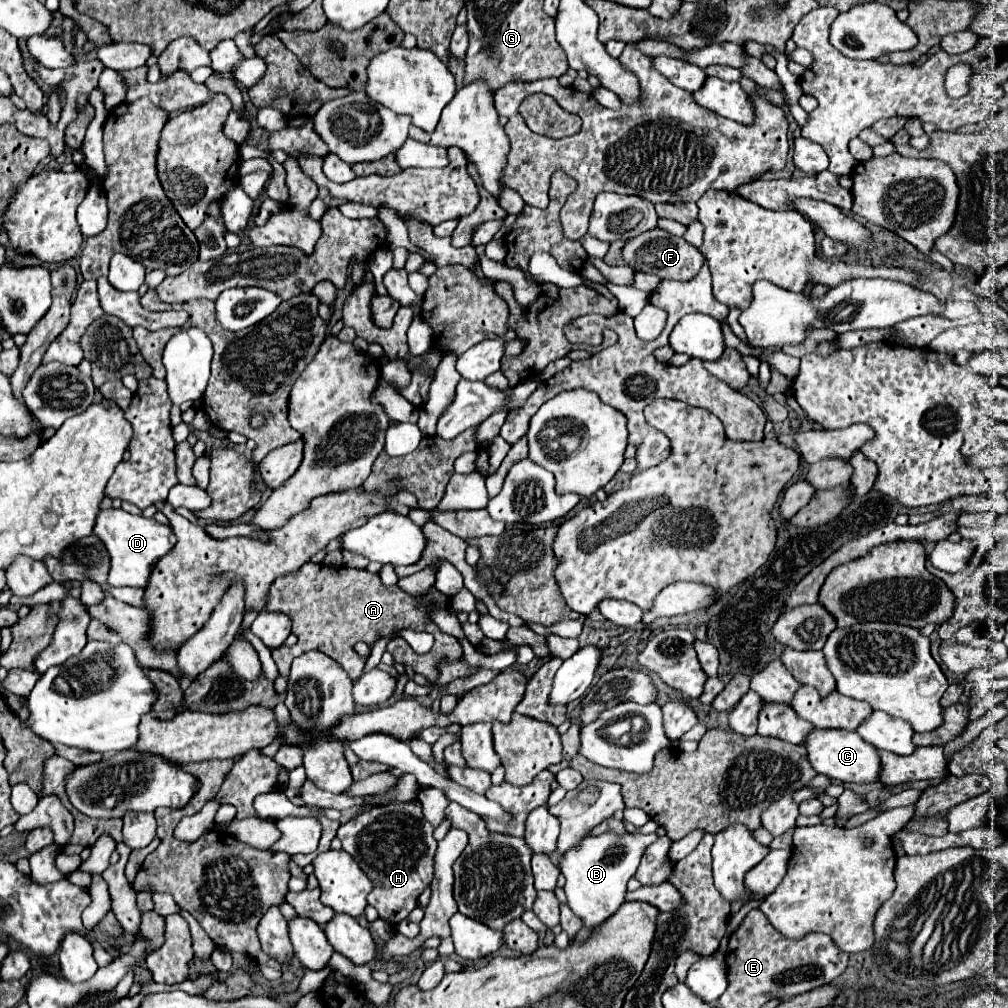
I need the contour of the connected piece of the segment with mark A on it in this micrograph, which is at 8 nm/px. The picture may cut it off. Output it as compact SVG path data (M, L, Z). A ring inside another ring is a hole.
M307 562L305 566L301 566L299 572L289 574L289 602L287 576L277 578L277 582L273 582L269 590L267 610L289 614L293 620L293 634L299 638L297 644L291 648L273 650L273 660L279 668L279 674L283 678L289 678L289 666L299 652L321 650L327 656L333 656L333 660L343 666L351 680L357 680L361 676L365 658L355 652L355 642L365 642L369 648L373 648L375 642L379 642L381 638L389 638L385 650L391 652L395 662L411 666L415 674L421 674L433 682L433 678L437 676L437 662L441 662L441 658L449 658L449 662L461 658L459 640L441 632L429 616L429 612L433 612L435 608L447 608L447 604L443 604L447 600L449 598L435 586L431 586L429 592L423 596L413 596L403 592L399 586L383 586L379 574L371 574L367 570L353 570L345 566L331 568L325 564ZM401 630L423 630L433 634L435 644L431 652L415 654L411 646L399 636Z

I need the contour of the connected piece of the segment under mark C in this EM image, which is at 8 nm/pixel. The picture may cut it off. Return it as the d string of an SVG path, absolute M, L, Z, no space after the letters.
M813 728L803 742L807 758L815 772L841 782L875 782L879 778L879 756L875 746L849 730L817 730Z

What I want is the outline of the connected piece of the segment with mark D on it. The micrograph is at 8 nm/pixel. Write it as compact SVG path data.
M121 508L99 510L93 534L101 538L111 558L111 570L109 570L109 580L107 580L109 586L137 586L137 588L147 586L147 580L151 574L149 570L151 562L165 556L177 542L169 526L159 524L153 518L133 516Z

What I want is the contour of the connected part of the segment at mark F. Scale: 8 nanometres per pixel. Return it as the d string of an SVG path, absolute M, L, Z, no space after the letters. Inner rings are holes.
M653 228L651 232L639 234L637 238L631 238L629 242L625 242L623 260L627 266L635 268L637 272L657 274L659 278L667 278L667 280L691 280L703 264L703 254L699 252L699 248L689 246L685 238L673 236L663 228Z

